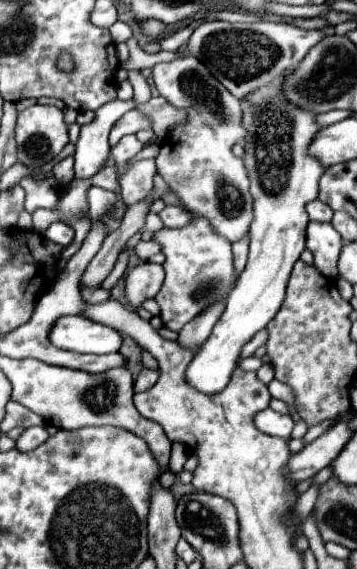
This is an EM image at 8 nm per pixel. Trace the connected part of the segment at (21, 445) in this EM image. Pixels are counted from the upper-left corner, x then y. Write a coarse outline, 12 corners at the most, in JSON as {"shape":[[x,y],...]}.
{"shape":[[28,427],[16,441],[18,451],[32,451],[48,439],[44,427]]}

